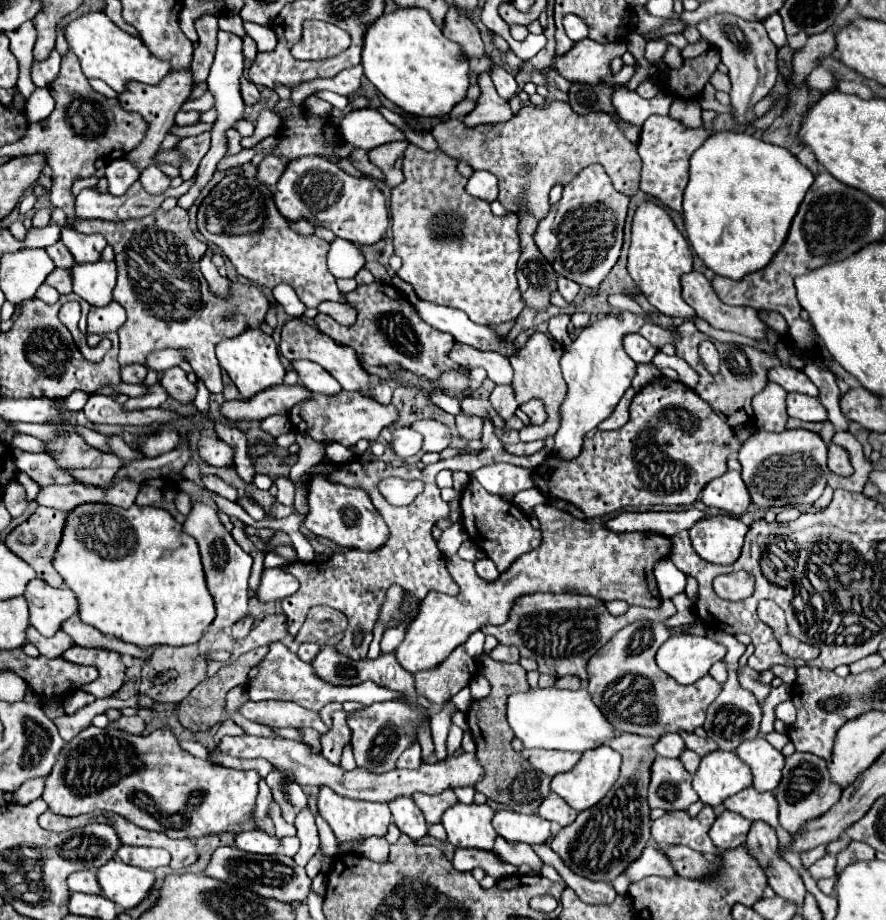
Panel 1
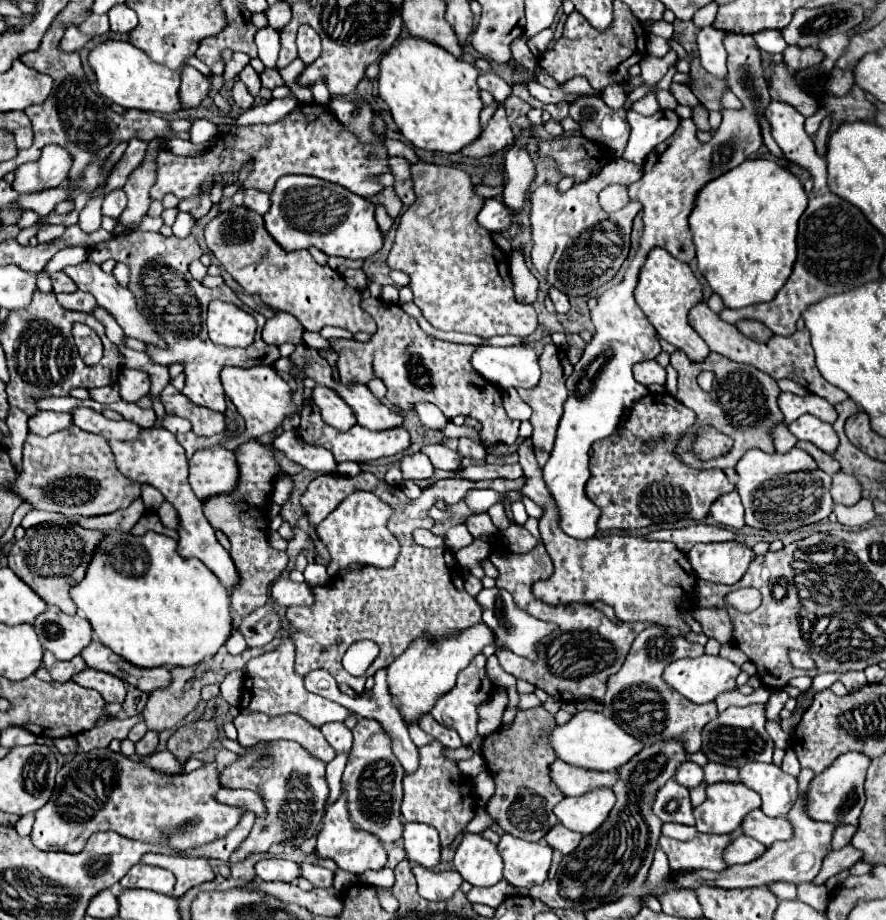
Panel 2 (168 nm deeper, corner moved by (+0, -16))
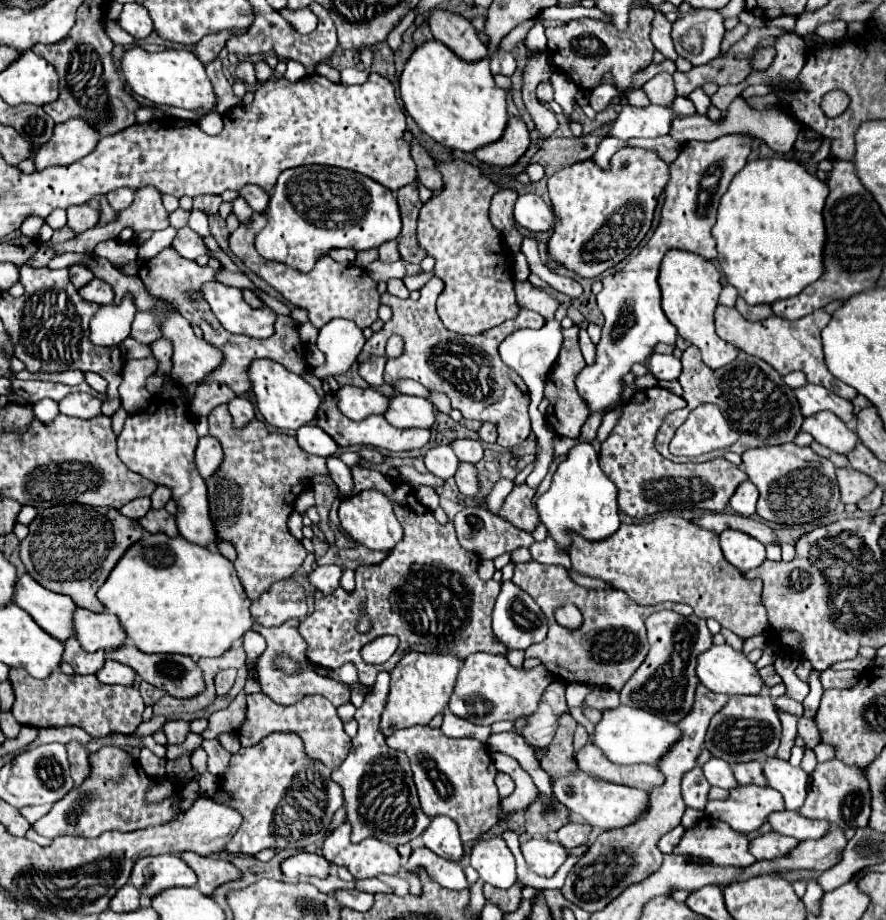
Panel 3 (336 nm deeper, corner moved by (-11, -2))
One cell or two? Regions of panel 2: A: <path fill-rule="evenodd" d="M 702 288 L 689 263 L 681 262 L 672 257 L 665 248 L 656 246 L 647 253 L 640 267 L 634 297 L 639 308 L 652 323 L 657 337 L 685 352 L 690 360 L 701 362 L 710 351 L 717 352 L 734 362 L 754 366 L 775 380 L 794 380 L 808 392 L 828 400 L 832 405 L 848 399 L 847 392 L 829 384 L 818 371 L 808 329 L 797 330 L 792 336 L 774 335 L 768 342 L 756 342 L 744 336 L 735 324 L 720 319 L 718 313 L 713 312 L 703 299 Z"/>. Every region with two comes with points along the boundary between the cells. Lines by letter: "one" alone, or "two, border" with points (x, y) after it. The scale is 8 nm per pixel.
A: two, border (703, 299), (698, 301), (687, 312), (687, 320), (710, 350)

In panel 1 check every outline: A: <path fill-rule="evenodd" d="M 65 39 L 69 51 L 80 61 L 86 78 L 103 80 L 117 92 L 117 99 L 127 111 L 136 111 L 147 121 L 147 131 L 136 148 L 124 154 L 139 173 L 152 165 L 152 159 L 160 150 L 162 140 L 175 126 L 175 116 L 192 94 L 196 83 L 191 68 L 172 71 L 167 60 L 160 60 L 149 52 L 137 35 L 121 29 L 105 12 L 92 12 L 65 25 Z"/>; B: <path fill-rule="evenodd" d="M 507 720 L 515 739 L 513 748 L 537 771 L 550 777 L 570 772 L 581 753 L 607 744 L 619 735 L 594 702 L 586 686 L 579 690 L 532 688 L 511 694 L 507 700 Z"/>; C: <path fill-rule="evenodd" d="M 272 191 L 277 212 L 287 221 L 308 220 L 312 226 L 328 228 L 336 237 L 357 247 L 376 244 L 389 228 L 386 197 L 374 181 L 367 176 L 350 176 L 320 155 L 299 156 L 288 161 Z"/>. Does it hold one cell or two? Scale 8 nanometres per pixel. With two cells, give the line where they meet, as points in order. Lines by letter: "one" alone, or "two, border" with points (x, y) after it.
A: two, border (171, 71), (156, 85), (132, 80), (123, 92), (117, 94)
B: two, border (515, 738), (526, 747), (545, 747), (580, 753)
C: one

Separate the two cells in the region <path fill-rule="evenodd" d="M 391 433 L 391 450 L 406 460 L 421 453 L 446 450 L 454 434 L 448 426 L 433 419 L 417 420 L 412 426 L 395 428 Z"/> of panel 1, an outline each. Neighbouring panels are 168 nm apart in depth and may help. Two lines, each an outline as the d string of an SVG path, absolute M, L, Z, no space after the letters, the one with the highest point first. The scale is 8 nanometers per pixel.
M433 419L417 420L409 428L423 436L422 453L440 453L442 450L446 450L450 447L454 434L451 429L448 429L448 426Z
M409 427L395 428L391 432L391 447L397 456L404 459L418 457L422 453L423 436Z

